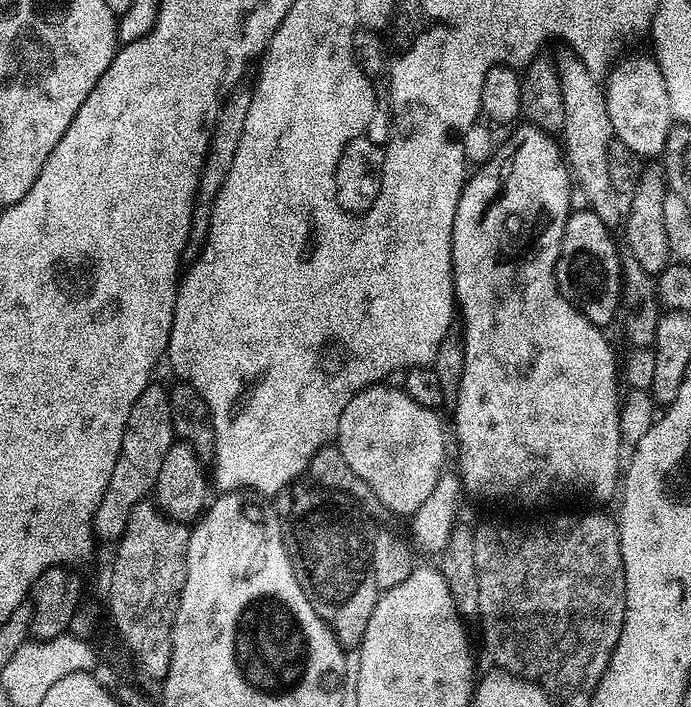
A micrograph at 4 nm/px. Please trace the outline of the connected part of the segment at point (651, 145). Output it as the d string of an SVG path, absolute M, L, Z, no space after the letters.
M651 55L630 56L621 59L613 67L603 85L606 110L610 110L612 134L615 139L626 142L636 156L656 158L663 153L674 123L670 94L666 94L666 78L662 78L660 63Z

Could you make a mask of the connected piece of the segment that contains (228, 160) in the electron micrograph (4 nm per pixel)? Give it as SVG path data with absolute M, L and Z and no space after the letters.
M237 90L233 92L224 101L222 110L216 119L216 125L212 128L208 153L204 159L204 172L200 175L198 190L196 191L196 205L192 211L190 234L182 257L185 265L196 263L196 260L200 257L200 251L204 249L204 244L208 240L210 226L212 225L212 204L218 198L218 194L230 174L230 166L234 166L234 154L238 154L238 142L242 142L242 130L246 130L246 114L250 105L252 105L251 91Z

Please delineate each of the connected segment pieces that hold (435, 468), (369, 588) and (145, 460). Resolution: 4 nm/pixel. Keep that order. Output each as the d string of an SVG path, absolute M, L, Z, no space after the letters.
M369 384L346 402L346 406L340 409L334 443L346 466L350 466L350 470L354 470L354 474L370 486L373 497L377 501L380 499L390 511L408 518L418 510L418 506L422 506L422 502L426 502L430 490L434 490L434 482L438 482L441 472L445 471L444 424L437 409L418 406L418 402L414 402L403 387L387 388L386 384Z
M292 482L277 491L274 507L276 517L280 519L284 545L294 566L294 574L306 598L310 598L310 606L314 606L318 618L322 618L322 622L330 626L330 630L344 649L359 649L366 634L366 622L370 622L370 614L374 614L378 589L370 559L370 532L369 529L364 529L364 520L356 509L359 508L357 501L339 492L322 488L318 484Z
M150 382L146 390L138 394L138 402L134 402L130 418L126 418L122 450L118 454L118 462L114 462L110 486L106 494L102 494L102 502L92 519L95 535L99 539L101 536L111 542L119 541L120 535L126 530L126 522L130 522L134 506L138 506L155 489L158 470L162 470L162 458L166 458L166 450L170 450L174 443L168 392L156 383Z

